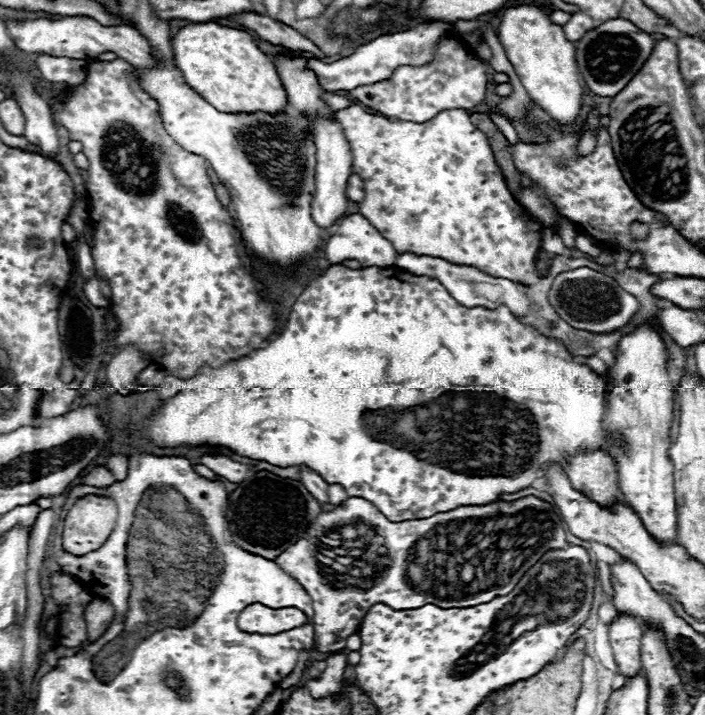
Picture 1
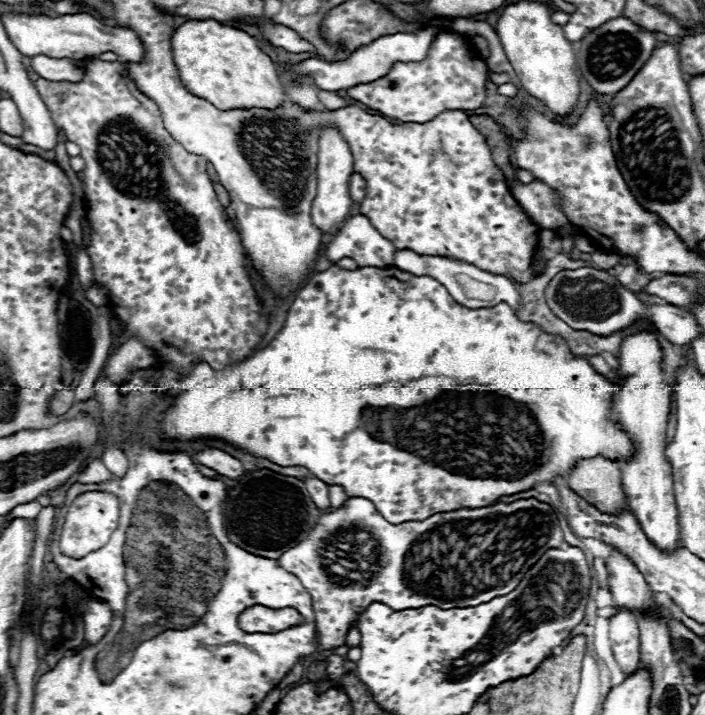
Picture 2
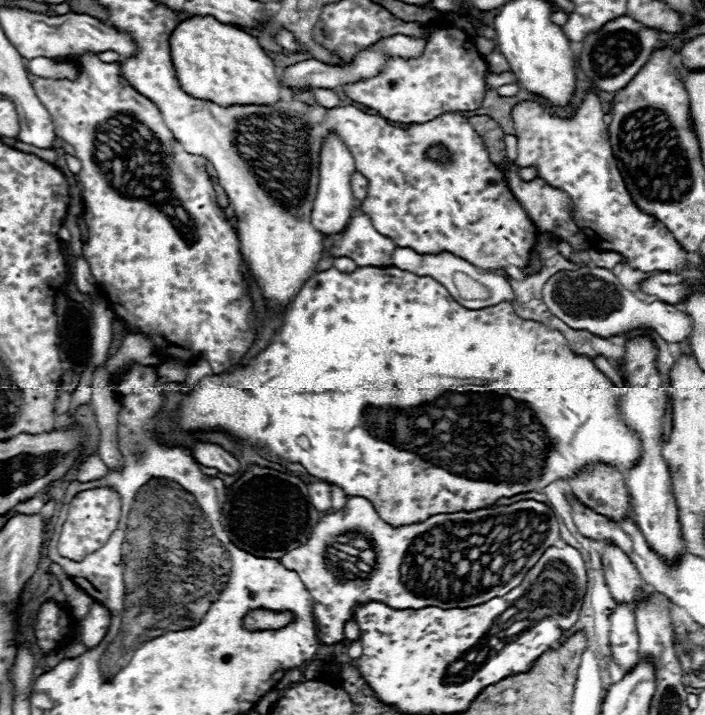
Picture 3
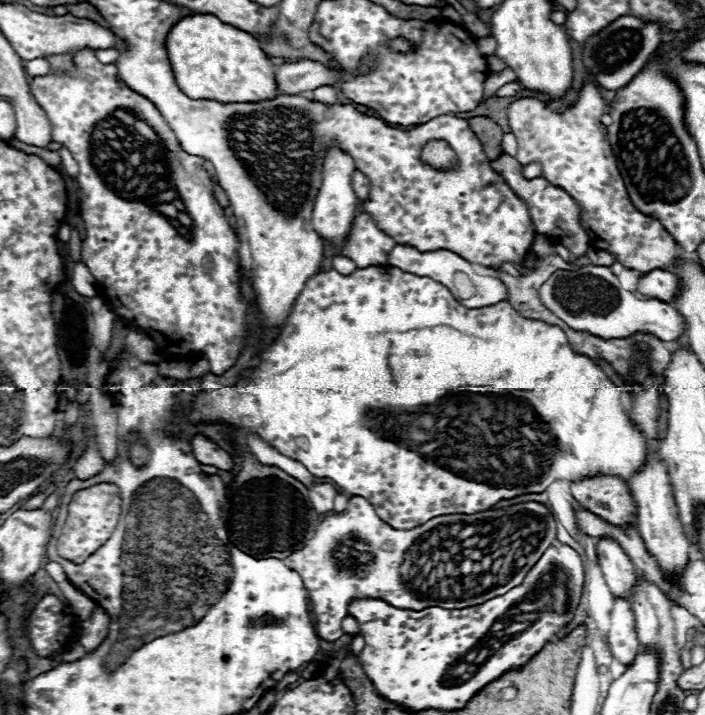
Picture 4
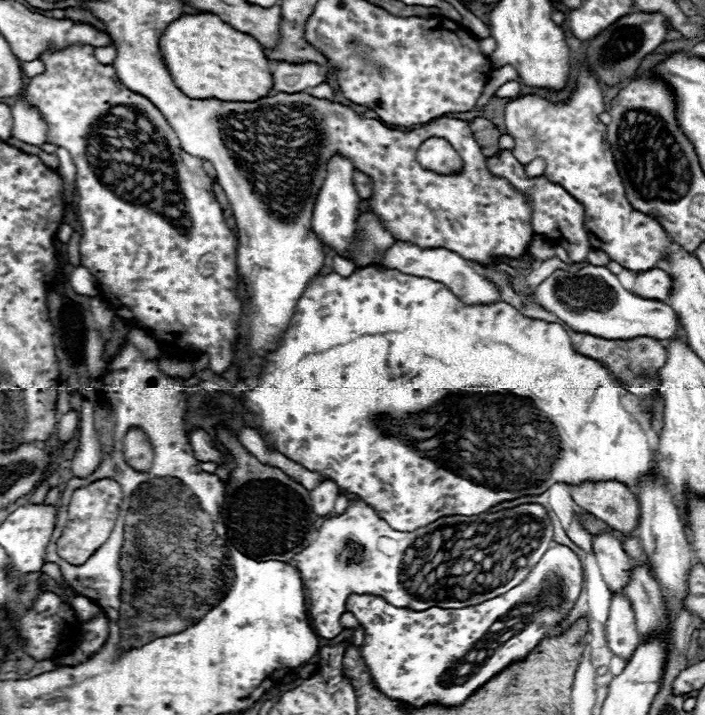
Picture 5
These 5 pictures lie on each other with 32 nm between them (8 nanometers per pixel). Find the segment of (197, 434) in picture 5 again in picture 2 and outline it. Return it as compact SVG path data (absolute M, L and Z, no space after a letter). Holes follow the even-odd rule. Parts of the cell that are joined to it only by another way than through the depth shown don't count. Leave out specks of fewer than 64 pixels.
M214 446L202 448L196 454L196 462L204 464L208 468L214 468L218 474L228 476L228 478L242 478L246 474L244 468L242 468L242 464L236 458L232 458L230 454L226 454L220 448L214 448Z

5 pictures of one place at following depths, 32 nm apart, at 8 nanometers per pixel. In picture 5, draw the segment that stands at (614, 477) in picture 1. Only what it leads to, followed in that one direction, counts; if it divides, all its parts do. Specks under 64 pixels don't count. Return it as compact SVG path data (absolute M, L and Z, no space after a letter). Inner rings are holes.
M620 482L570 486L572 500L588 514L604 520L612 530L630 538L640 524L640 502Z

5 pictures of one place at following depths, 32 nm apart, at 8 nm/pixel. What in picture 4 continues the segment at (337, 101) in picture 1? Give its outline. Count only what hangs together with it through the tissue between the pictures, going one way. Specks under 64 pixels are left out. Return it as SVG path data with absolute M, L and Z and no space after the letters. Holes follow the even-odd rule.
M320 86L316 92L314 92L316 100L320 102L326 102L326 104L334 104L336 102L336 92L332 86Z

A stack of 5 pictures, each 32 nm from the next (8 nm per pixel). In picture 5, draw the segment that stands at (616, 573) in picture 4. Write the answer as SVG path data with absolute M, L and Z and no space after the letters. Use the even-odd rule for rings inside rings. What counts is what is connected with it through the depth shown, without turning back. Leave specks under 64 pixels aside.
M610 532L592 536L592 552L598 560L600 572L612 592L622 592L622 586L630 578L630 556L620 540Z

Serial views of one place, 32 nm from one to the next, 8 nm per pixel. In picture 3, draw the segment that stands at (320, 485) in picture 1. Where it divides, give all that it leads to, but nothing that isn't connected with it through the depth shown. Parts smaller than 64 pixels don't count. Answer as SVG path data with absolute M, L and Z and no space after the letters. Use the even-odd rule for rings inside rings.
M314 480L308 484L308 492L312 498L312 506L316 506L316 510L320 512L332 510L332 486L330 484Z

